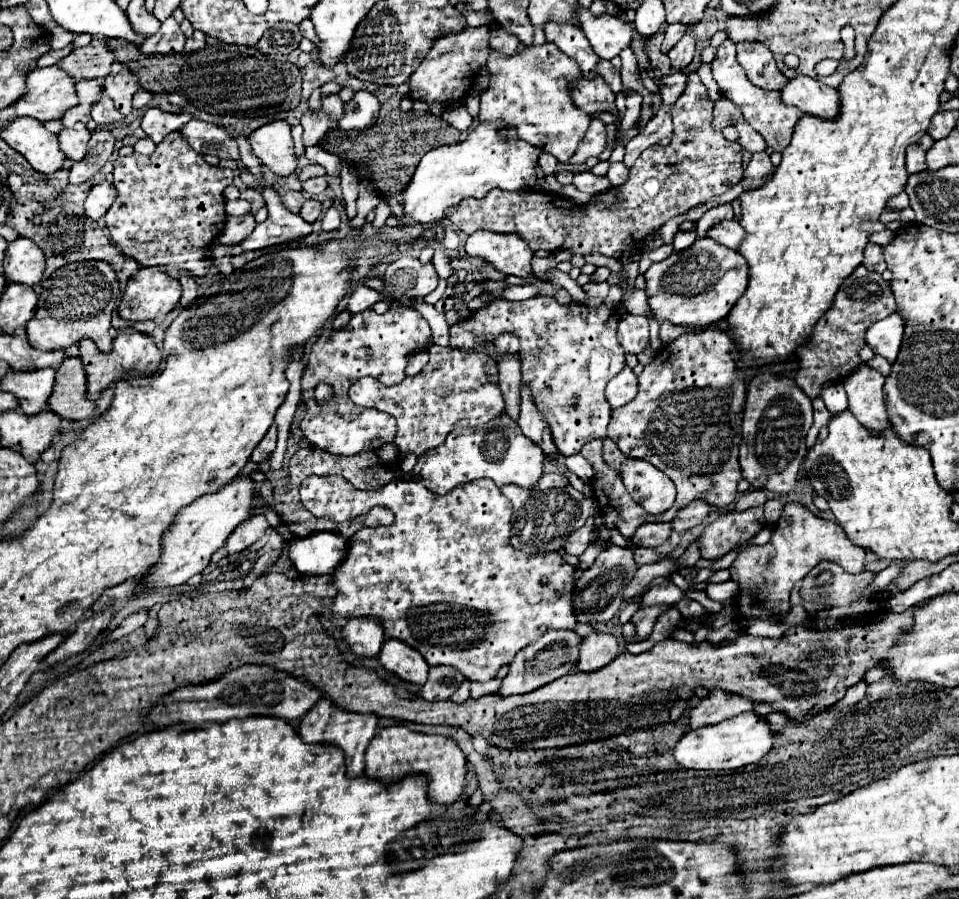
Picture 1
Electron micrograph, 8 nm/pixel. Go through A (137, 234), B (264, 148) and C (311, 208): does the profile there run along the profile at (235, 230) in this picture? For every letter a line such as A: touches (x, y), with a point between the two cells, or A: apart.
A: touches (223, 229)
B: apart
C: apart

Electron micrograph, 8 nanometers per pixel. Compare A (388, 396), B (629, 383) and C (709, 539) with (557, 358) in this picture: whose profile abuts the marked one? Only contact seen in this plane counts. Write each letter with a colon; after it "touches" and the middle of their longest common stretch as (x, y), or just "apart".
A: touches (466, 351)
B: touches (606, 386)
C: apart

